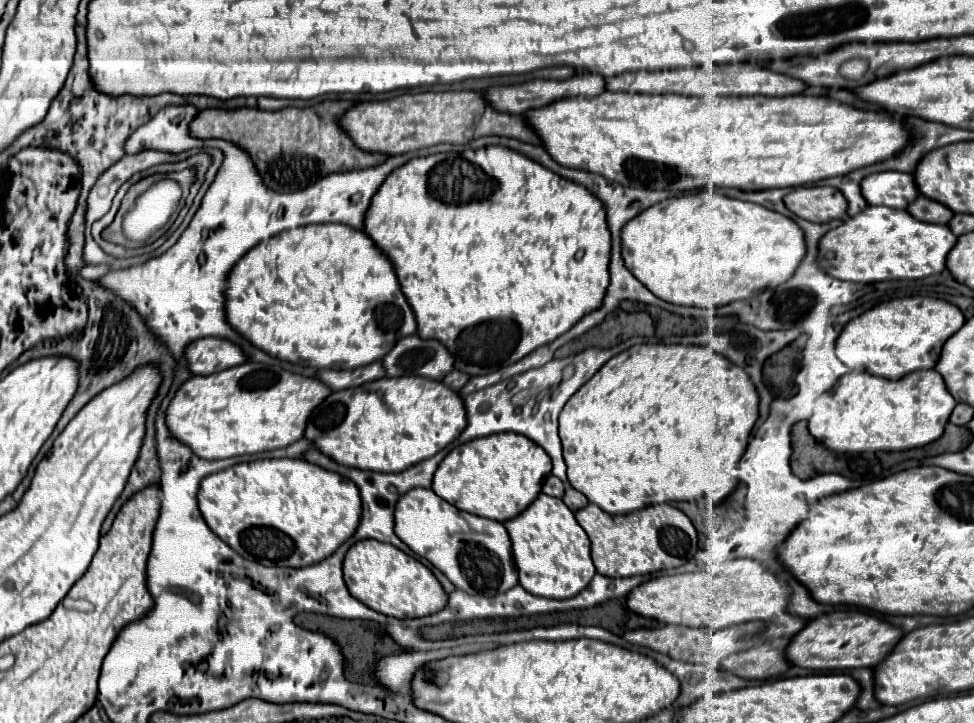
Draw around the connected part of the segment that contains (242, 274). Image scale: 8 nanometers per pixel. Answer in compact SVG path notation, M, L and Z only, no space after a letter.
M342 223L282 231L246 253L228 277L226 317L242 337L268 355L316 369L356 369L370 365L380 361L398 339L416 333L414 311L400 291L388 257L364 231Z

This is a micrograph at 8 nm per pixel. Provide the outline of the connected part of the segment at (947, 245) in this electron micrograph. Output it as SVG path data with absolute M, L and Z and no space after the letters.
M868 205L862 213L846 219L820 239L818 265L828 275L854 283L922 279L946 269L946 257L954 245L956 235L948 225L922 223L908 211Z

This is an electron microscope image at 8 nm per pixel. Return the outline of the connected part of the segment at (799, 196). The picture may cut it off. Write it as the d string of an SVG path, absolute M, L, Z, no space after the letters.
M800 187L784 197L786 207L798 217L812 223L828 223L844 219L848 201L834 187Z

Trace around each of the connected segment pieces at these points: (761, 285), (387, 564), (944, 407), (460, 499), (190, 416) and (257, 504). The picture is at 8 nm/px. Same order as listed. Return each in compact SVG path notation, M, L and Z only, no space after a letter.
M702 191L686 197L672 197L646 209L622 229L622 259L656 297L702 309L718 309L732 301L748 299L764 289L774 289L788 281L806 255L806 241L802 229L778 211L762 205L724 197L716 191Z
M364 539L348 549L344 559L344 581L350 595L358 601L382 615L398 619L434 615L448 603L446 591L426 565L404 551L394 549L390 543L380 543L376 539Z
M934 369L916 371L898 381L852 371L816 399L808 427L822 445L838 453L904 451L936 441L954 407L954 397Z
M488 435L454 447L436 469L432 491L460 511L504 523L518 517L540 495L550 471L552 461L546 451L524 435Z
M248 361L212 375L188 379L166 411L170 431L198 457L226 459L288 447L304 437L312 411L332 393L316 377Z
M258 459L208 475L198 491L198 507L208 527L238 555L272 567L308 567L324 561L354 535L362 513L354 481L304 459Z

